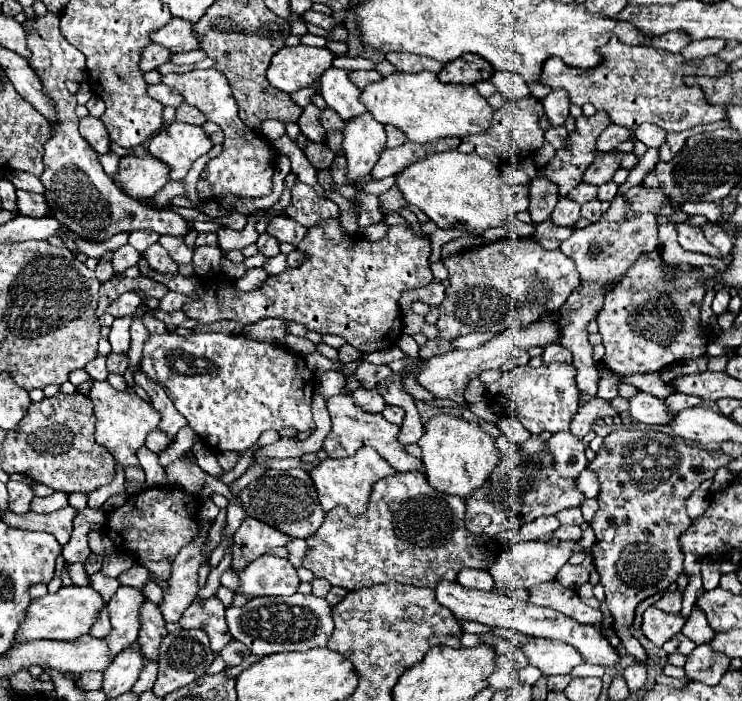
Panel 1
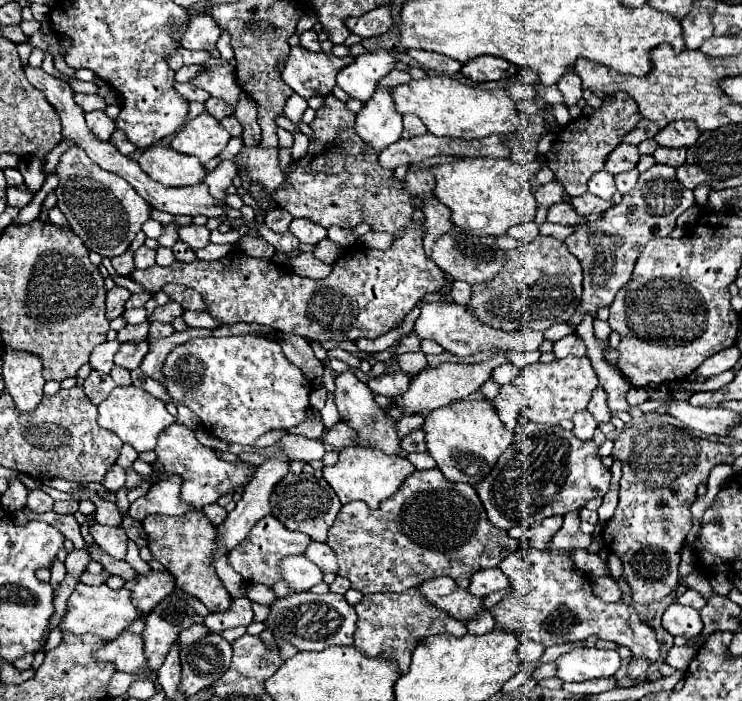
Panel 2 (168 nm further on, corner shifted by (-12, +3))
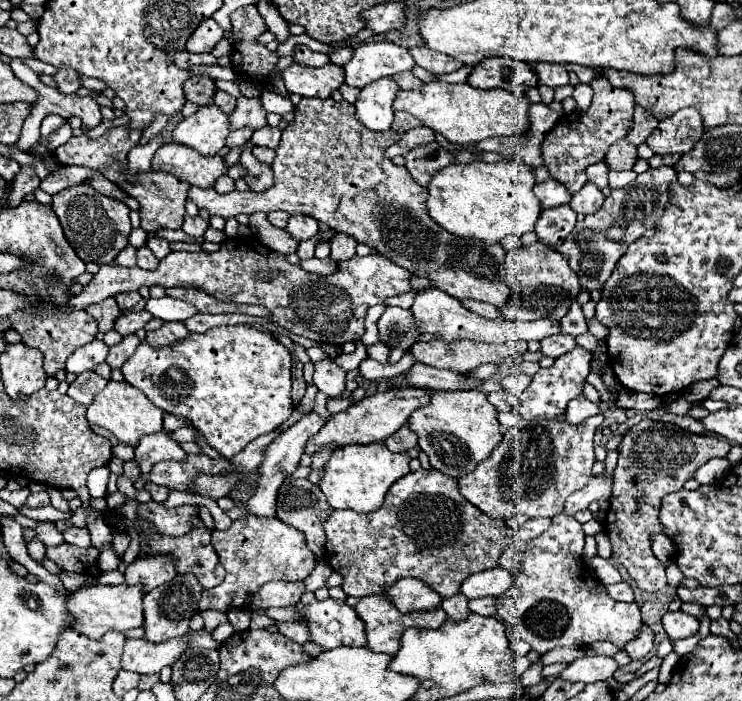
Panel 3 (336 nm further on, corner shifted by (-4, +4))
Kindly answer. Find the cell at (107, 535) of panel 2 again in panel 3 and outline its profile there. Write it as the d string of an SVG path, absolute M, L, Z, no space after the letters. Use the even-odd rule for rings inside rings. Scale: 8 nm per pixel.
M104 544L100 548L100 558L98 558L98 566L100 570L114 570L116 566L120 564L118 556L116 556L116 550L112 544Z

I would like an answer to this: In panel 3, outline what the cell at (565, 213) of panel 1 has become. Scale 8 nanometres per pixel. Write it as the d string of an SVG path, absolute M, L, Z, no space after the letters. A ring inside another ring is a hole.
M590 182L580 192L576 192L570 200L570 208L582 216L596 212L602 204L604 204L604 194Z

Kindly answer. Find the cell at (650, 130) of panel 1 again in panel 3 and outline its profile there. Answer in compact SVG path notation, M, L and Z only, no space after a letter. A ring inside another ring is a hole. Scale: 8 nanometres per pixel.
M682 108L658 122L646 144L654 150L654 154L686 154L702 134L704 126L696 108Z

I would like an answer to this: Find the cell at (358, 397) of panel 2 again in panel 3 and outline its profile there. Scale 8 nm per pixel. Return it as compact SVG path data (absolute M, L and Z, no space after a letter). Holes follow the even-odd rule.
M332 360L314 364L314 384L320 392L330 398L336 398L346 392L346 372L338 368Z

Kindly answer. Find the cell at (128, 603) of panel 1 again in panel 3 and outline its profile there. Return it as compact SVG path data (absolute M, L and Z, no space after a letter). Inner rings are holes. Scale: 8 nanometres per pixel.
M152 556L152 558L136 558L132 564L126 566L126 584L142 584L144 592L158 588L170 582L176 576L172 560L166 556Z

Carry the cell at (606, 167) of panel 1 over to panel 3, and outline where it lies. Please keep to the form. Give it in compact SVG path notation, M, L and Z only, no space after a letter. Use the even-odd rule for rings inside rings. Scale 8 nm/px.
M624 140L616 142L610 146L608 154L606 154L606 164L610 170L632 170L634 162L636 162L636 148Z

